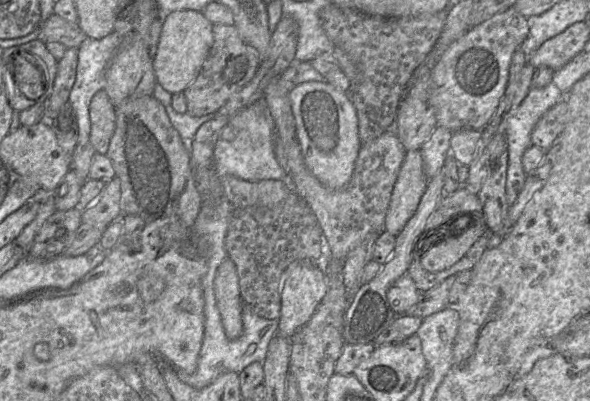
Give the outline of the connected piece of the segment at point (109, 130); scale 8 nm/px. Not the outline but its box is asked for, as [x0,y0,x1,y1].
[89,90,116,154]

